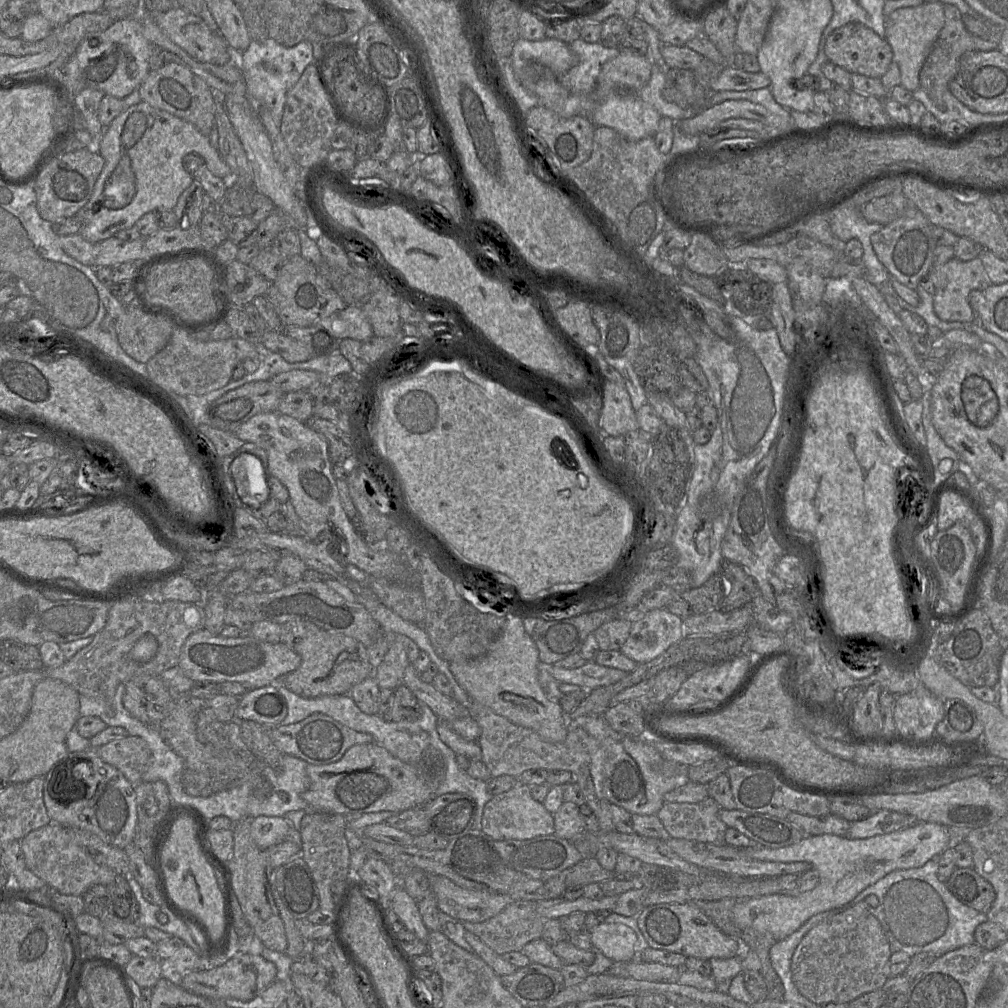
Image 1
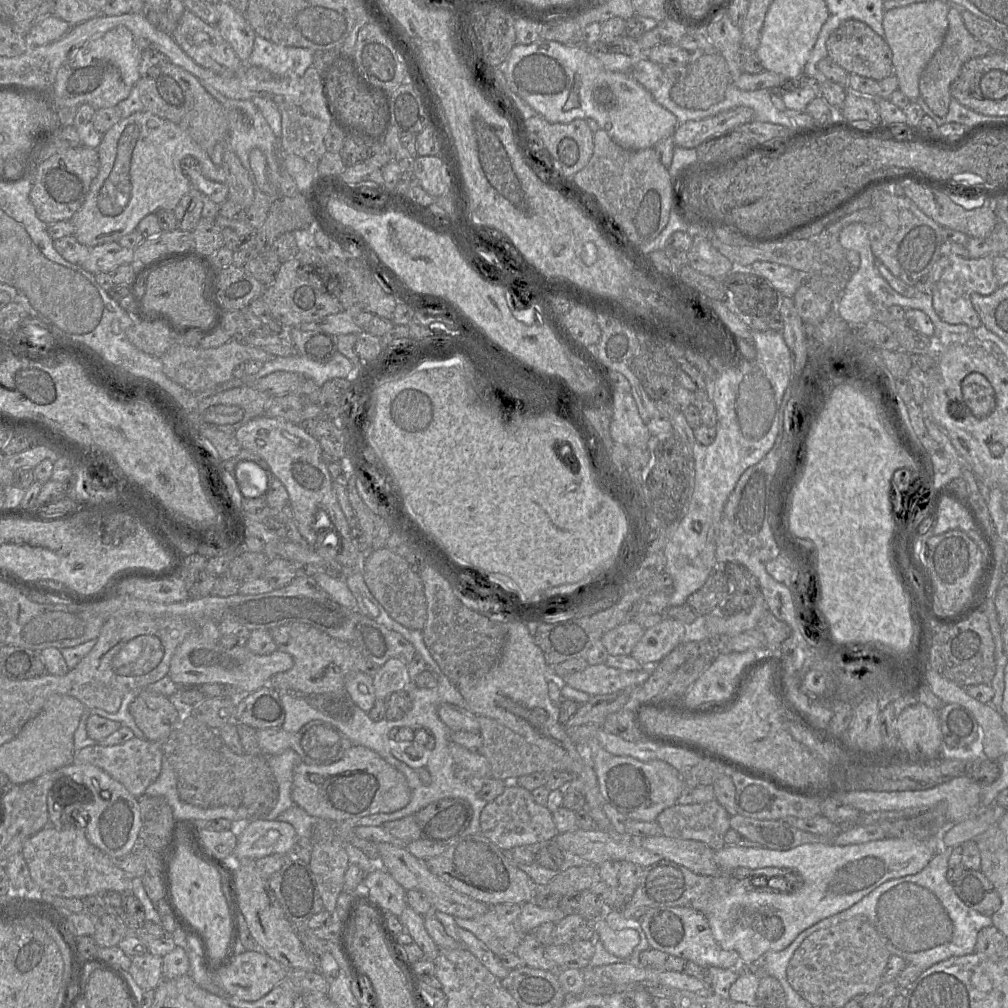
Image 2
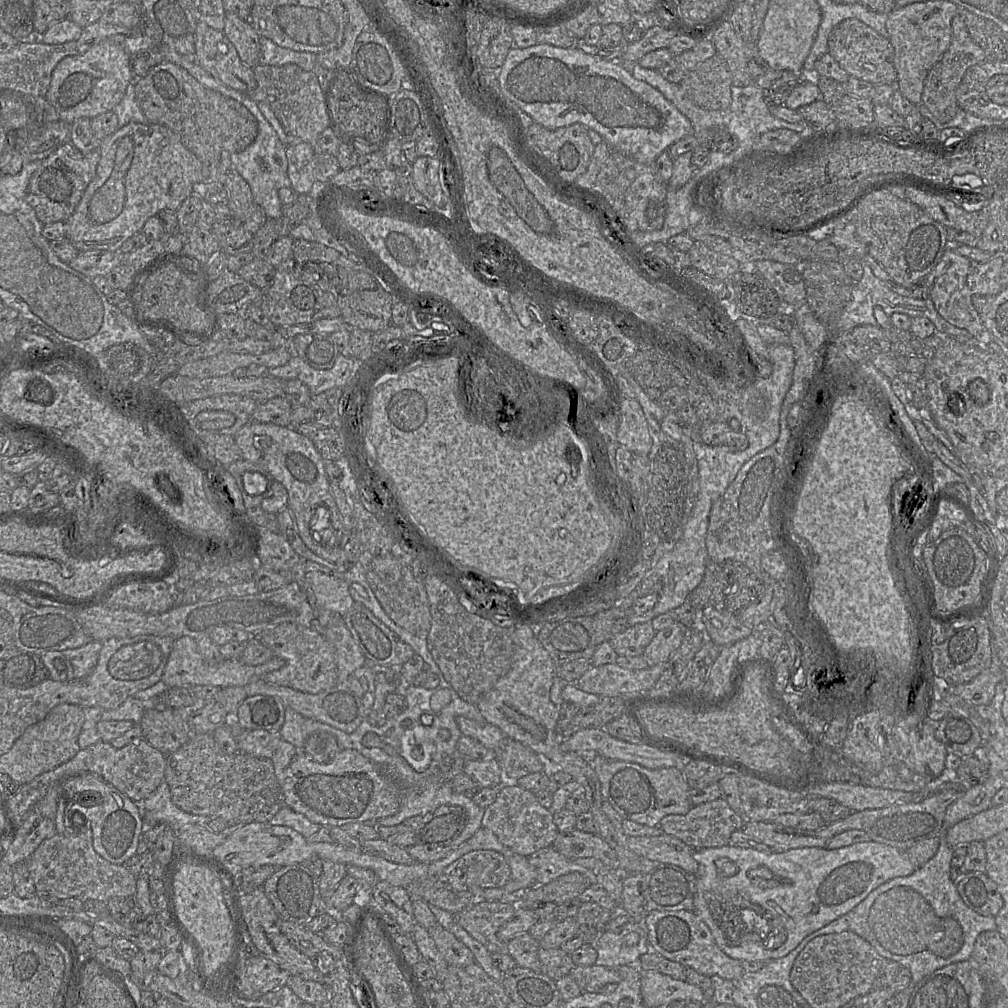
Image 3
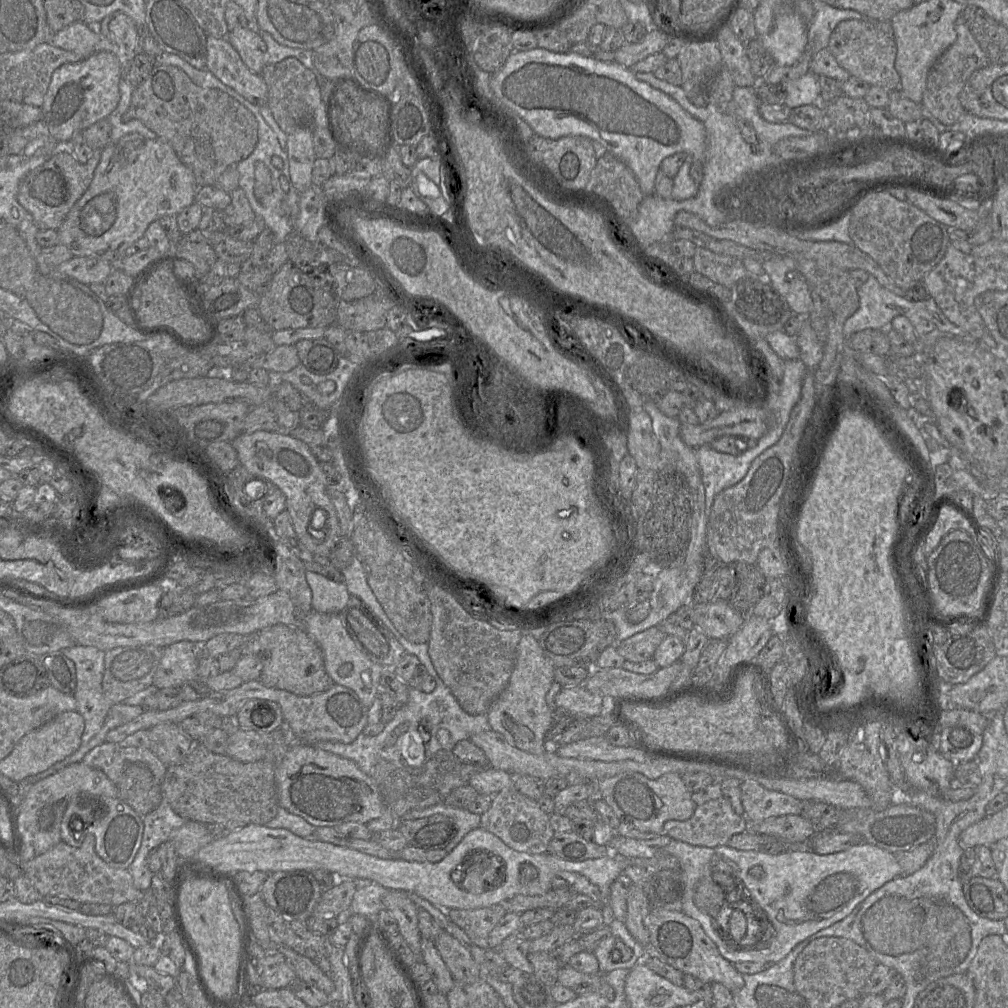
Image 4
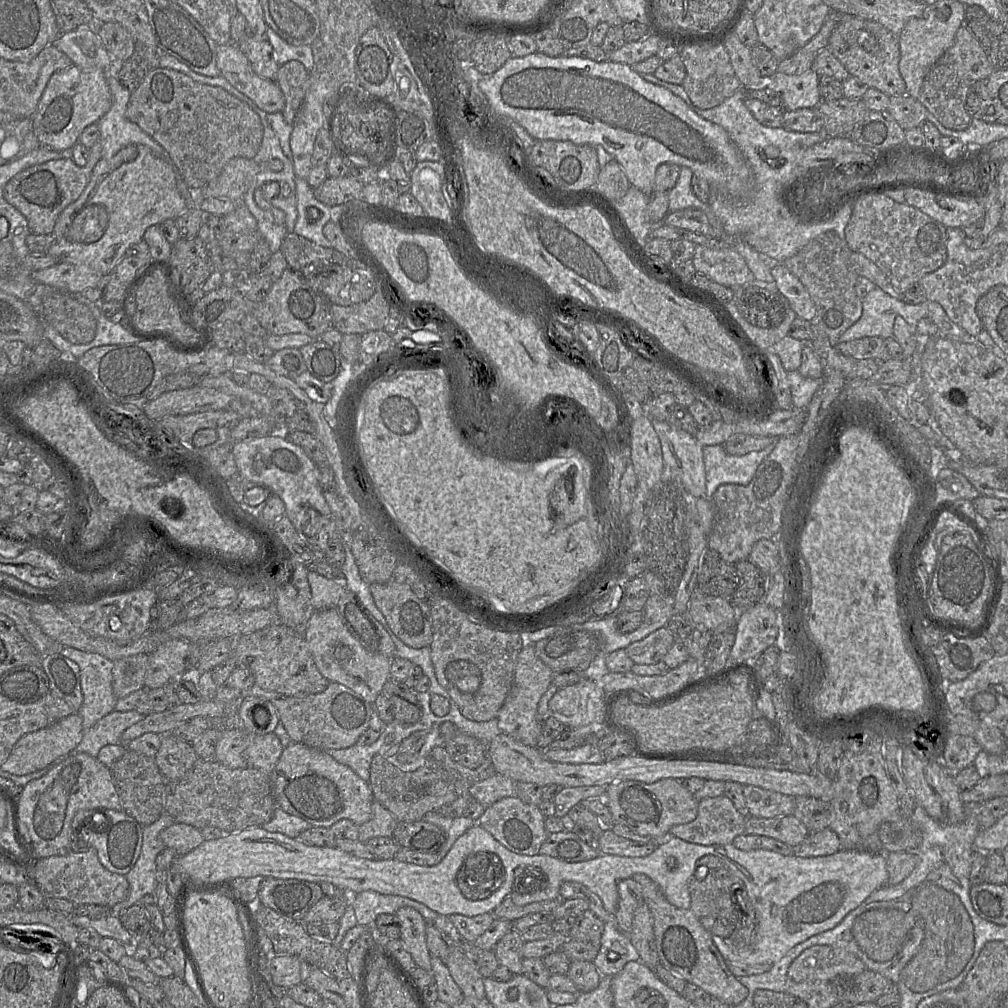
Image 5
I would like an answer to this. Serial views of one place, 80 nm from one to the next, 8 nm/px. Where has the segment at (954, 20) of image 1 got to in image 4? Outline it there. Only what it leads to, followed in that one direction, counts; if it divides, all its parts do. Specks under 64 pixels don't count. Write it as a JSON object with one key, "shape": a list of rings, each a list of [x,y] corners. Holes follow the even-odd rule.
{"shape":[[[961,15],[955,21],[955,29],[957,33],[955,42],[937,59],[929,71],[921,103],[921,106],[926,107],[945,124],[953,124],[959,121],[966,113],[960,103],[959,95],[971,74],[990,64],[988,57]]]}

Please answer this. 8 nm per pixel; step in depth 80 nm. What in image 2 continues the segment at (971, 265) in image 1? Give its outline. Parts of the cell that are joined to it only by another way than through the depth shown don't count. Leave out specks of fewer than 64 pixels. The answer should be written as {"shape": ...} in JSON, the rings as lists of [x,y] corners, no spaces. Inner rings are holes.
{"shape":[[[941,255],[931,271],[932,304],[939,318],[948,324],[965,324],[971,329],[982,325],[970,301],[972,293],[992,294],[999,286],[994,274],[993,256],[963,258]]]}

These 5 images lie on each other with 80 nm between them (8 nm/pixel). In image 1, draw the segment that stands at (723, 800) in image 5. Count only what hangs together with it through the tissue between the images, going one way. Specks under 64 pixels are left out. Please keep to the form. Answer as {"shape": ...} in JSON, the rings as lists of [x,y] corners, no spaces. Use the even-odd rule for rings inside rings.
{"shape":[[[708,797],[698,803],[665,802],[656,814],[670,838],[725,845],[726,824],[719,818],[720,807]]]}

